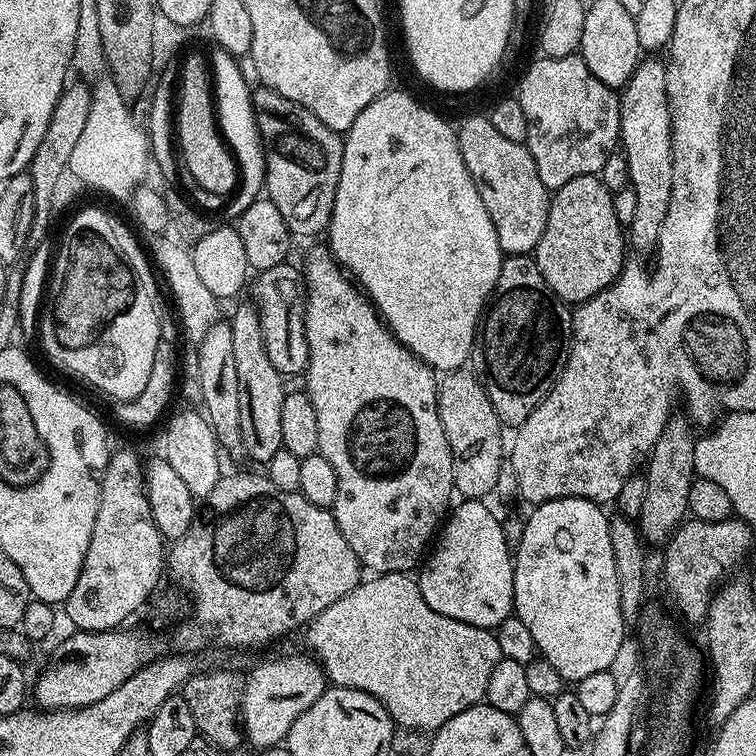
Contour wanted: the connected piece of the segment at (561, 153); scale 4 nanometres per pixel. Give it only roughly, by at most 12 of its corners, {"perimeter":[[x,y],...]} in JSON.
{"perimeter":[[578,54],[544,56],[518,98],[542,186],[597,175],[620,98]]}

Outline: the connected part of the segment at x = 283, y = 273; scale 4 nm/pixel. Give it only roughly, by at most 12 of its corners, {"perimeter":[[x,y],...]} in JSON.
{"perimeter":[[292,262],[251,285],[274,370],[308,366],[306,288]]}

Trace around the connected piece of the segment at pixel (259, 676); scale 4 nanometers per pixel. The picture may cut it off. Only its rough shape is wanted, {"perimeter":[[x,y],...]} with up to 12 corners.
{"perimeter":[[311,655],[266,660],[244,676],[243,735],[283,745],[324,693]]}

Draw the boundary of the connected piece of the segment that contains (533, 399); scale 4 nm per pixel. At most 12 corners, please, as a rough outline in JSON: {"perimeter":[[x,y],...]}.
{"perimeter":[[505,255],[472,345],[501,425],[526,422],[572,345],[569,305]]}

